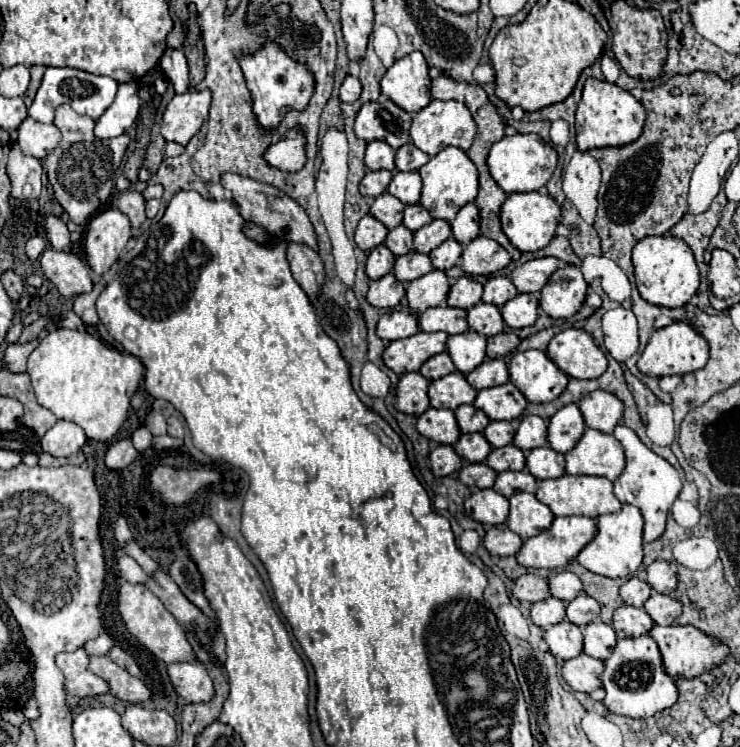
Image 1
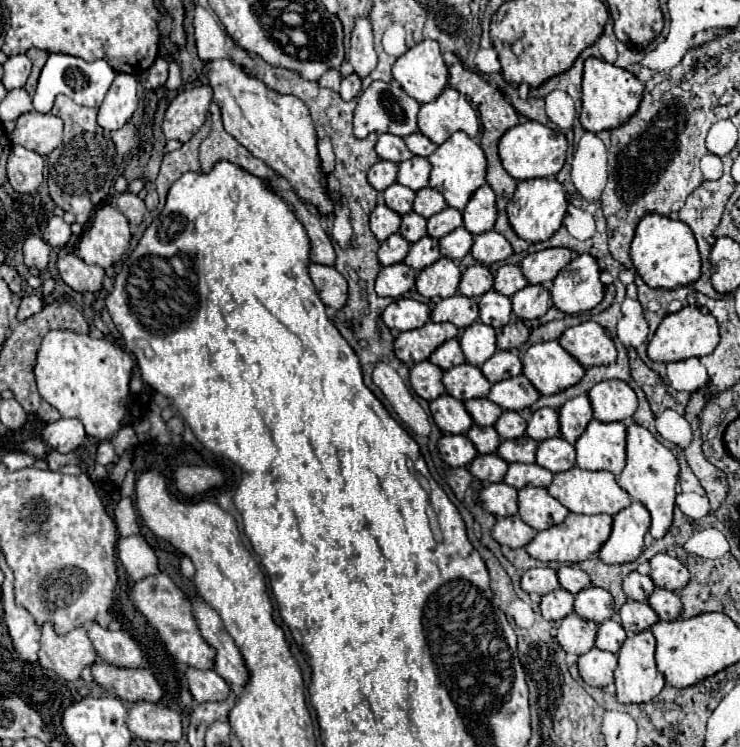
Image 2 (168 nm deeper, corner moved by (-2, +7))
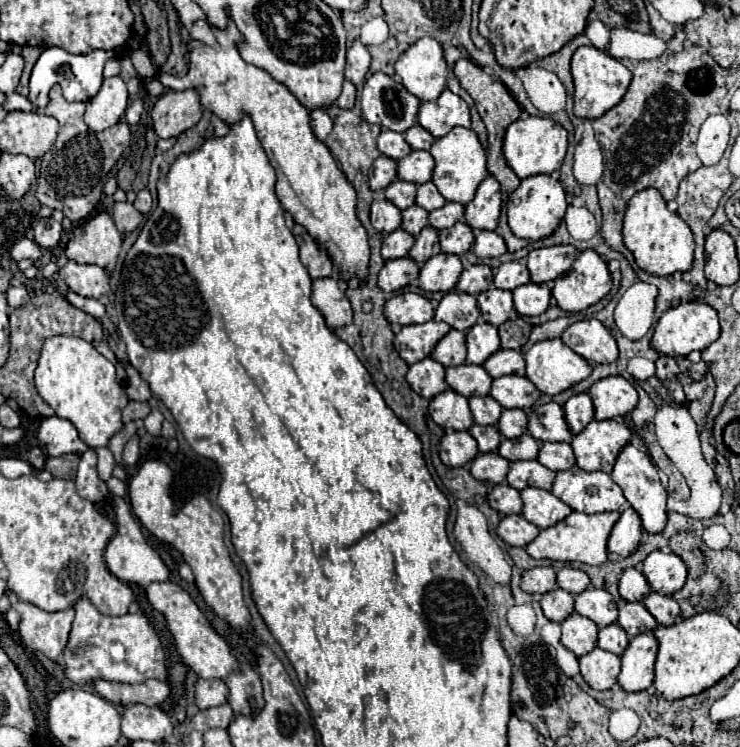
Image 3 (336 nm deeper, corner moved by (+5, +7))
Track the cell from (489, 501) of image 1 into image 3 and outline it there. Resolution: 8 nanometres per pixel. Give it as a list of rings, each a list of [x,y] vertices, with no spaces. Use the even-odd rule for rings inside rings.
[[[508,483],[494,485],[494,489],[488,493],[488,503],[500,515],[512,515],[512,513],[520,513],[522,511],[520,493],[514,487],[510,487]]]

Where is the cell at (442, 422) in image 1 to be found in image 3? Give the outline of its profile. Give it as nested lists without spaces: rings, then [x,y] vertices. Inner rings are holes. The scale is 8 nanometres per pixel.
[[[452,389],[436,395],[430,401],[430,415],[444,429],[466,431],[470,429],[470,425],[474,425],[468,399]]]

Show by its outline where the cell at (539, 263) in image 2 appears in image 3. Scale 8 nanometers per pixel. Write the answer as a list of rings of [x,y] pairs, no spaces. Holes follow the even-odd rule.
[[[554,245],[544,249],[534,249],[528,253],[528,269],[534,283],[554,281],[556,277],[568,273],[578,255],[574,245]]]

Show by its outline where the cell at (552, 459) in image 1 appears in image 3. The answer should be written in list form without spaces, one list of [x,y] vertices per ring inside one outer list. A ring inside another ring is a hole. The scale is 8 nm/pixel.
[[[544,443],[540,447],[538,461],[552,471],[566,471],[576,463],[570,443]]]

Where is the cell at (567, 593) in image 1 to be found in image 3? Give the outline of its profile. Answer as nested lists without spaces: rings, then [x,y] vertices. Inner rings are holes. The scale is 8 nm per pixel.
[[[564,567],[558,571],[558,587],[562,587],[564,591],[578,595],[582,593],[586,587],[590,585],[590,577],[574,567]]]

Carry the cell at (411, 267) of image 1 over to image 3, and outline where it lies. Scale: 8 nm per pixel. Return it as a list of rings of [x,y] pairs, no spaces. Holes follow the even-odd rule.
[[[424,227],[420,235],[416,237],[414,247],[410,249],[408,257],[414,259],[418,265],[428,261],[432,255],[440,253],[440,241],[438,241],[438,231],[434,227]]]

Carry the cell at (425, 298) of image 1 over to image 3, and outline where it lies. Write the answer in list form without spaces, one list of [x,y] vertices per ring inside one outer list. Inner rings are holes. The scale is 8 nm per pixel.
[[[438,253],[430,257],[424,267],[420,269],[418,285],[424,291],[452,291],[460,279],[462,261],[458,255]]]

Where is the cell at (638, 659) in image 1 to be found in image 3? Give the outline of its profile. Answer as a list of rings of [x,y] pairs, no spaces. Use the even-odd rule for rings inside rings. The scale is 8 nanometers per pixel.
[[[652,631],[634,637],[622,655],[622,671],[618,683],[626,691],[644,691],[654,681],[654,661],[658,653],[658,639]]]

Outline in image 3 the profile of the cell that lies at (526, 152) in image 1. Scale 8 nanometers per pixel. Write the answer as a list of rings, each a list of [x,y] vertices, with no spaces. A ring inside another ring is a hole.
[[[524,117],[514,121],[504,137],[504,157],[520,179],[560,169],[568,151],[568,131],[550,117]]]

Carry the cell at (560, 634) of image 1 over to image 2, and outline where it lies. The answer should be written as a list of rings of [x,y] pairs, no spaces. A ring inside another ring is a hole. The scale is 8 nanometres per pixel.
[[[571,613],[563,617],[557,625],[557,643],[565,649],[565,653],[583,655],[595,645],[597,625],[593,621],[585,621],[579,615]]]

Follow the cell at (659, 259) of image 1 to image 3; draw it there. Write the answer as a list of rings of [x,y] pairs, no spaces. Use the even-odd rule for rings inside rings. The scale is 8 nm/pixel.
[[[642,189],[634,193],[634,197],[628,201],[626,215],[624,215],[624,243],[634,253],[636,263],[640,269],[652,273],[652,275],[672,275],[676,271],[684,273],[692,267],[694,259],[694,237],[686,221],[678,217],[678,213],[672,213],[666,207],[664,197],[658,189]]]

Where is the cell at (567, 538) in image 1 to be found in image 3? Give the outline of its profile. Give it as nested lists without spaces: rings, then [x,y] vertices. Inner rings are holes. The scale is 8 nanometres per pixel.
[[[572,511],[564,521],[556,523],[554,527],[542,529],[540,535],[526,545],[526,551],[530,557],[534,559],[552,559],[552,561],[580,561],[586,565],[602,565],[608,561],[608,537],[610,531],[614,527],[614,523],[618,521],[620,513],[612,511],[612,513],[596,513],[596,515],[588,515],[588,513],[580,513],[580,511]]]

